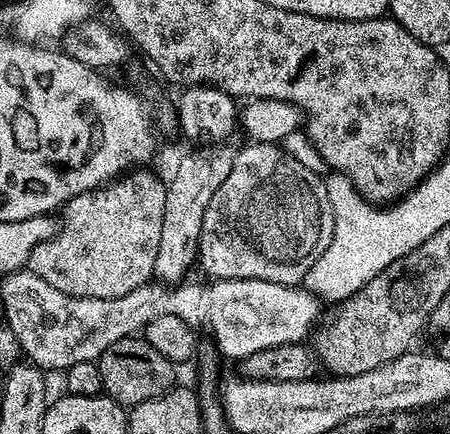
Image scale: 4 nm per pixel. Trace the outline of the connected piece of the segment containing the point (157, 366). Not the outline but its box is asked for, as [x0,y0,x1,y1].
[97,336,175,407]

